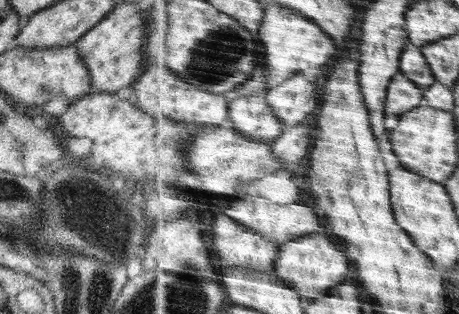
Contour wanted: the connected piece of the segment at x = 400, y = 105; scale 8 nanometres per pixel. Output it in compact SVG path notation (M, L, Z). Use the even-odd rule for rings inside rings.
M397 76L389 88L389 114L405 114L417 108L423 100L423 90L407 76Z

